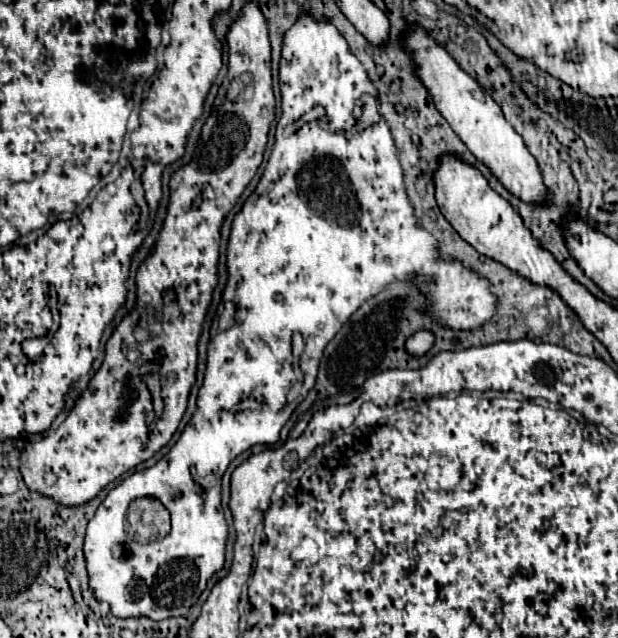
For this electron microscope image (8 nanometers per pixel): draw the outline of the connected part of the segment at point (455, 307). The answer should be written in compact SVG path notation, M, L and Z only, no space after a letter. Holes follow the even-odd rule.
M303 16L289 28L283 40L279 84L283 114L277 124L275 146L257 190L233 220L227 250L227 268L235 288L233 302L237 304L239 324L211 334L197 410L175 446L155 466L131 474L113 488L87 524L83 550L89 586L95 590L97 600L109 602L111 612L119 618L147 616L151 620L165 620L183 616L207 588L211 576L223 570L229 528L221 512L221 476L241 452L255 444L275 444L279 440L279 432L291 416L287 410L287 392L295 382L291 368L293 332L301 332L305 340L301 372L305 380L303 388L311 390L327 342L367 298L375 296L393 280L411 278L423 284L425 278L433 278L435 282L425 284L425 292L433 298L431 312L453 330L475 330L495 314L497 298L491 294L489 282L459 262L439 260L435 252L437 240L417 226L403 186L397 148L385 120L379 118L365 130L353 130L361 118L361 96L375 88L331 22L317 22L311 16ZM143 496L163 500L163 506L171 512L171 532L159 542L139 544L125 534L127 506L131 500Z

